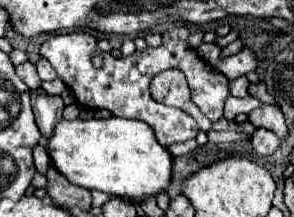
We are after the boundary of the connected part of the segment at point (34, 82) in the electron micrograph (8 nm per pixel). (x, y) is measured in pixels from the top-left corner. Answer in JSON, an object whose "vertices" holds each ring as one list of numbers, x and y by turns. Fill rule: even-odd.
{"vertices":[[31,61,23,63,23,65,17,65,17,75,23,79,23,83,29,87,29,89,39,89,41,87,41,79,37,77,37,69]]}

